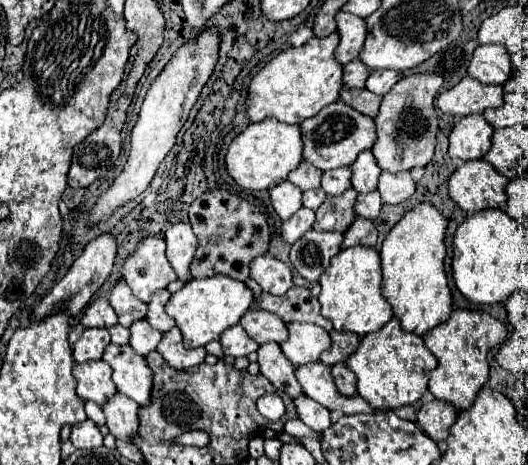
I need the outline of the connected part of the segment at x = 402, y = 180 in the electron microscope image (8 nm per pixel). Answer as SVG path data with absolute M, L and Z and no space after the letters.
M381 172L377 190L381 194L383 204L399 204L407 200L415 192L415 182L411 180L409 172Z

